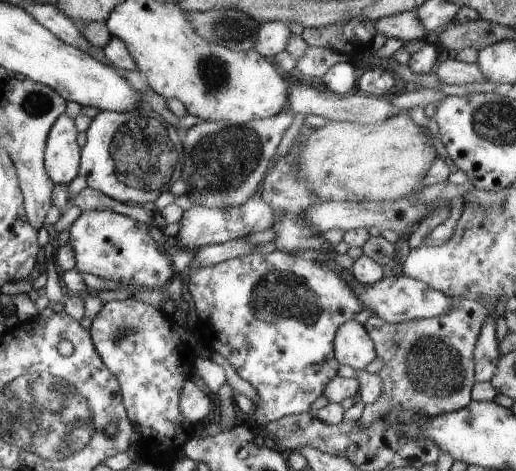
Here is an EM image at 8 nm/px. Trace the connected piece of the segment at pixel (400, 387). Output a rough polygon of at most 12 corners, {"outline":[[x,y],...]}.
{"outline":[[485,305],[441,315],[364,324],[382,394],[358,424],[400,407],[467,407]]}

